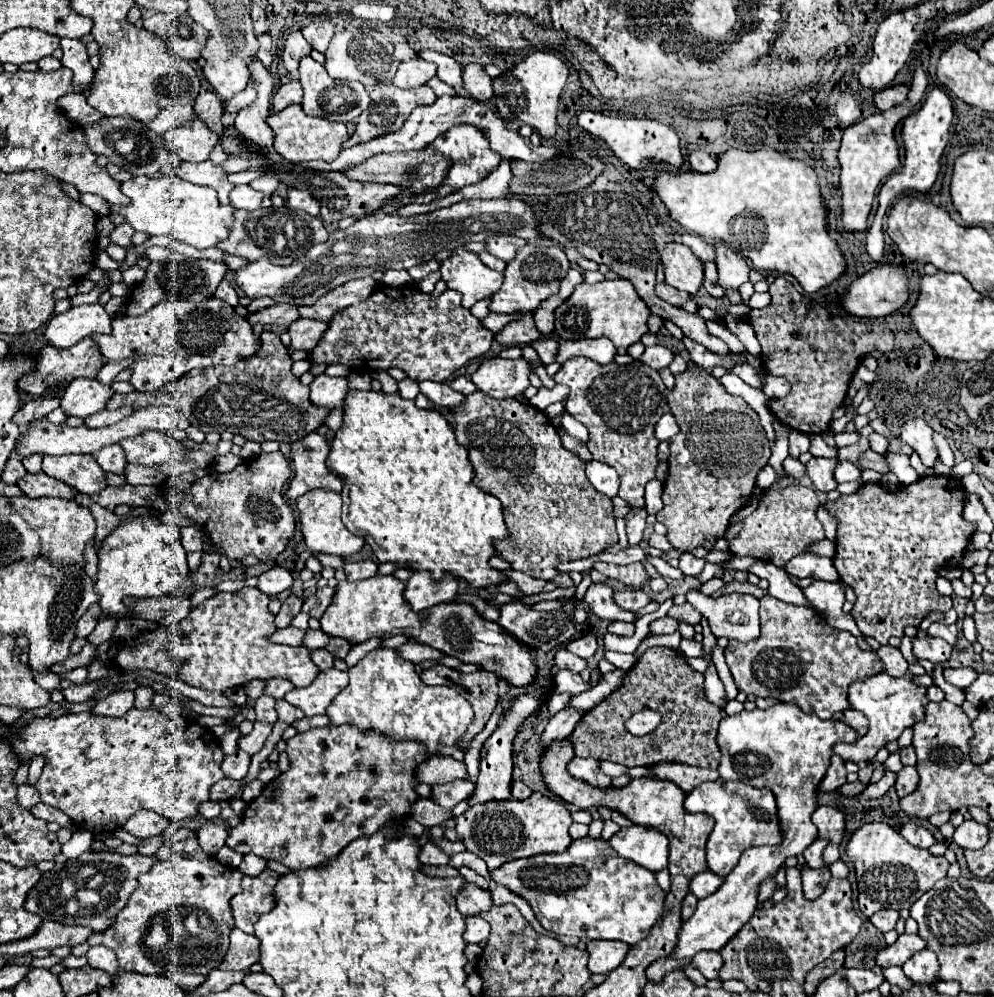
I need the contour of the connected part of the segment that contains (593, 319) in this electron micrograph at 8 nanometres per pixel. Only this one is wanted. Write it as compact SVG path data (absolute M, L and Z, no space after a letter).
M604 280L600 284L578 284L570 298L558 306L554 312L554 336L556 340L592 340L592 338L610 338L616 348L628 348L638 342L646 332L646 320L650 316L648 306L636 294L634 286L628 280Z

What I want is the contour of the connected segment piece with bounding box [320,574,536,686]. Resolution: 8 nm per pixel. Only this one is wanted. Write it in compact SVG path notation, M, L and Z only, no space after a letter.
M382 574L358 582L338 582L334 602L320 618L322 630L330 636L340 636L354 644L374 636L388 638L394 634L406 634L416 642L438 648L466 664L480 664L484 670L498 674L514 686L524 686L534 680L536 668L532 664L532 650L518 642L514 636L506 634L506 630L502 630L502 626L496 622L484 620L474 610L474 606L466 602L446 602L446 606L432 606L430 610L422 610L422 614L414 614L414 610L410 610L410 606L404 602L404 588L406 582Z

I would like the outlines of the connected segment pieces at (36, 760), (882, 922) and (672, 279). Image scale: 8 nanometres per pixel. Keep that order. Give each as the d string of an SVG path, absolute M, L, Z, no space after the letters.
M42 754L34 756L32 758L32 764L30 764L30 770L28 770L28 784L36 784L36 780L40 778L42 766L44 766L44 756Z
M880 910L878 914L870 916L870 922L880 930L880 932L890 932L894 930L896 922L898 922L898 912L896 910Z
M676 242L666 244L660 256L662 256L666 284L694 296L704 278L704 264L692 254L688 246Z

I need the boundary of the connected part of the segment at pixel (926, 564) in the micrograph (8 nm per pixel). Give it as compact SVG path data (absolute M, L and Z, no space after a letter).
M924 476L896 490L888 490L880 482L866 482L854 494L824 504L828 514L838 520L834 566L840 580L852 586L856 594L850 616L862 634L874 636L880 644L888 644L890 636L902 636L904 626L920 626L930 612L946 612L952 608L952 598L938 594L935 582L940 568L962 564L972 534L976 532L976 526L962 516L964 498L966 492L956 478Z

